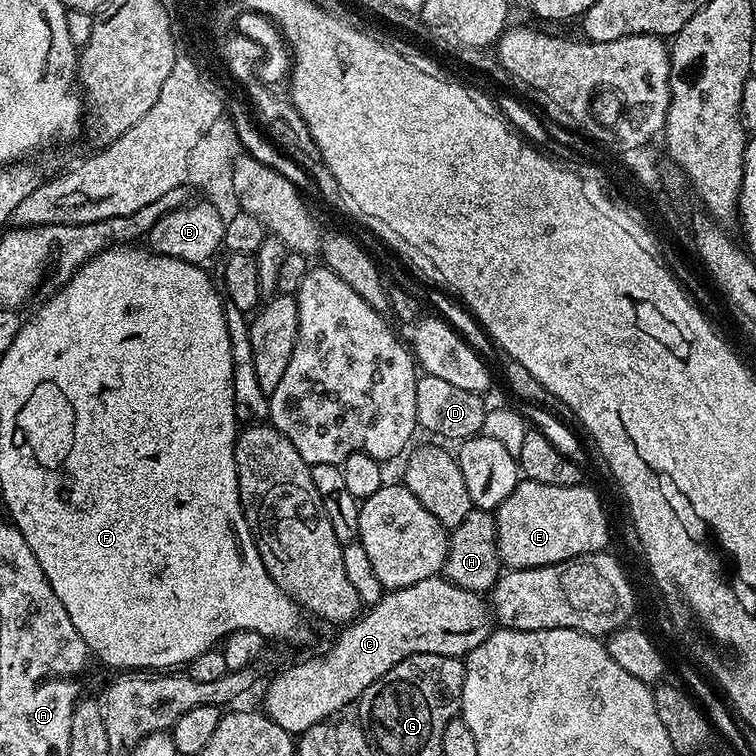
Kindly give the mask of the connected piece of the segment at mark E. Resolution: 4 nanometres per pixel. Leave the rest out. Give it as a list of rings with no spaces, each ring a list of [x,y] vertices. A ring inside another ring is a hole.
[[[521,479],[514,491],[498,507],[494,509],[496,518],[496,545],[500,551],[500,563],[505,569],[514,568],[537,568],[538,566],[550,566],[554,562],[569,560],[575,556],[585,556],[591,552],[603,552],[608,545],[608,516],[604,513],[604,504],[600,501],[600,496],[592,488],[587,488],[587,483],[581,482],[574,486],[546,486],[543,482]]]

